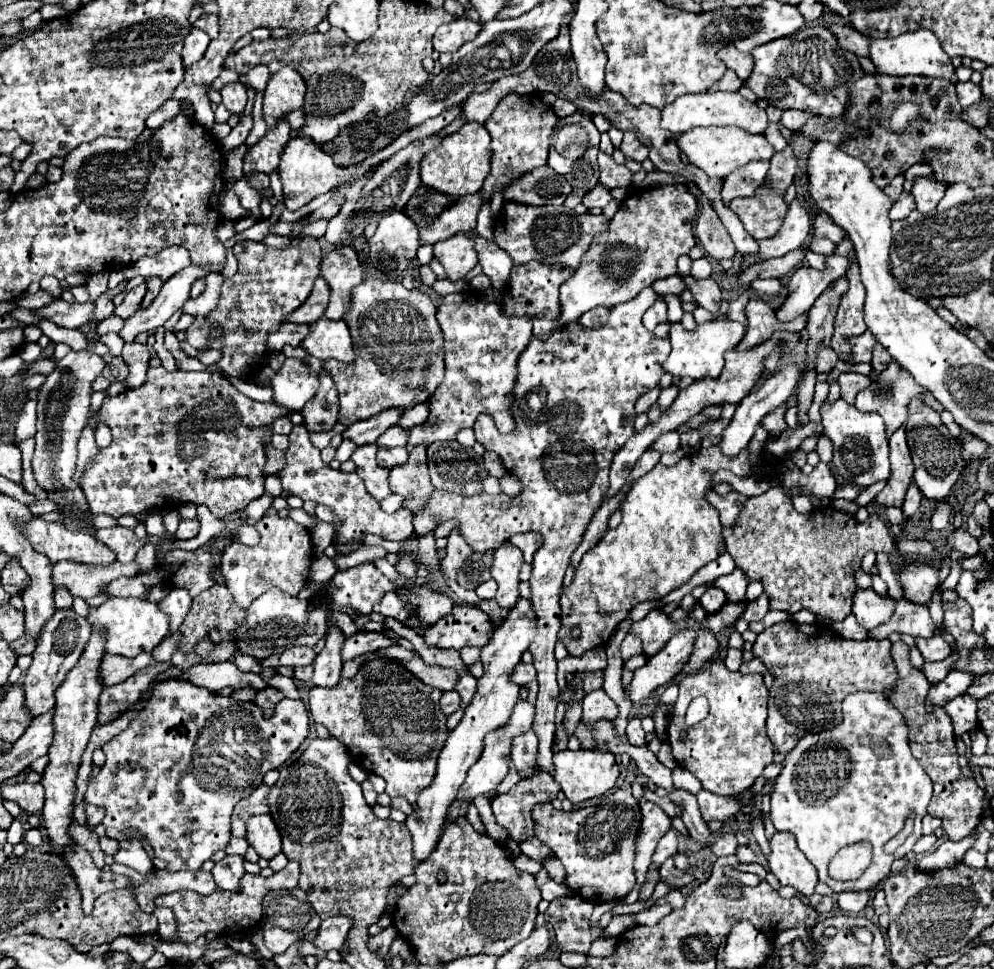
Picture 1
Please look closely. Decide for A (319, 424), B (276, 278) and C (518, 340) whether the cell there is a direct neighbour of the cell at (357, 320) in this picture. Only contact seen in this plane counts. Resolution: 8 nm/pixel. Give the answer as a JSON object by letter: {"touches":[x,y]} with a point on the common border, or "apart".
{"A":{"touches":[336,391]},"B":"apart","C":{"touches":[442,350]}}

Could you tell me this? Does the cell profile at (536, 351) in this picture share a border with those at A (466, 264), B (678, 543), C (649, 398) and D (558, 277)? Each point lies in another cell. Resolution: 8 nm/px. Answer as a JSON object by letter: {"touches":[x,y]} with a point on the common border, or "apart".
{"A":"apart","B":{"touches":[559,615]},"C":{"touches":[641,396]},"D":{"touches":[549,336]}}

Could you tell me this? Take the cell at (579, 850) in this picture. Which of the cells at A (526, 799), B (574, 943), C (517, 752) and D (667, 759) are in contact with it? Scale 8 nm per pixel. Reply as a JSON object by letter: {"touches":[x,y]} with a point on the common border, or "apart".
{"A":{"touches":[533,818]},"B":{"touches":[587,900]},"C":"apart","D":"apart"}

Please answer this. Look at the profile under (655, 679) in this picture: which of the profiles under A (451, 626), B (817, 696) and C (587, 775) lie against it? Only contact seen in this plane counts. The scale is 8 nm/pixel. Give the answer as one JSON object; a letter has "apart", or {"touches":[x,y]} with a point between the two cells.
{"A":"apart","B":"apart","C":"apart"}

